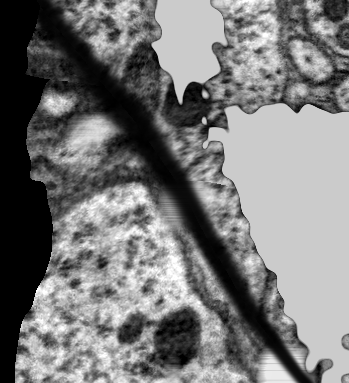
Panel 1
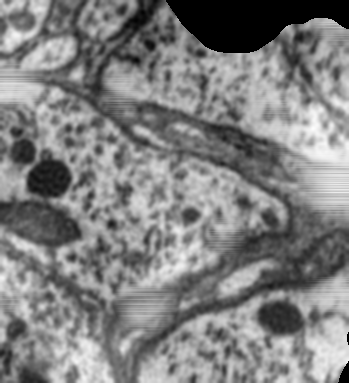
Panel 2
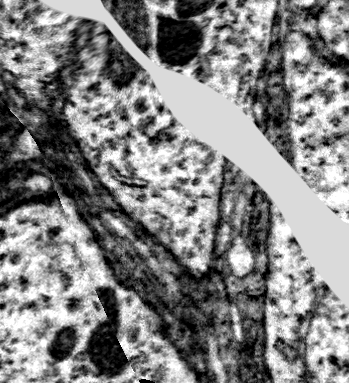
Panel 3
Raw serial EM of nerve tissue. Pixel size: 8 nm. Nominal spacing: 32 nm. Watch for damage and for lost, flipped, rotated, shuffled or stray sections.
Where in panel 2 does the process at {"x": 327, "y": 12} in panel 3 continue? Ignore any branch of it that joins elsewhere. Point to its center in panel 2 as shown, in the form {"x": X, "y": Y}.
{"x": 112, "y": 7}

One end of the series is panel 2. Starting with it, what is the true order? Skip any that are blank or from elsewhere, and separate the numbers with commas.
2, 1, 3

